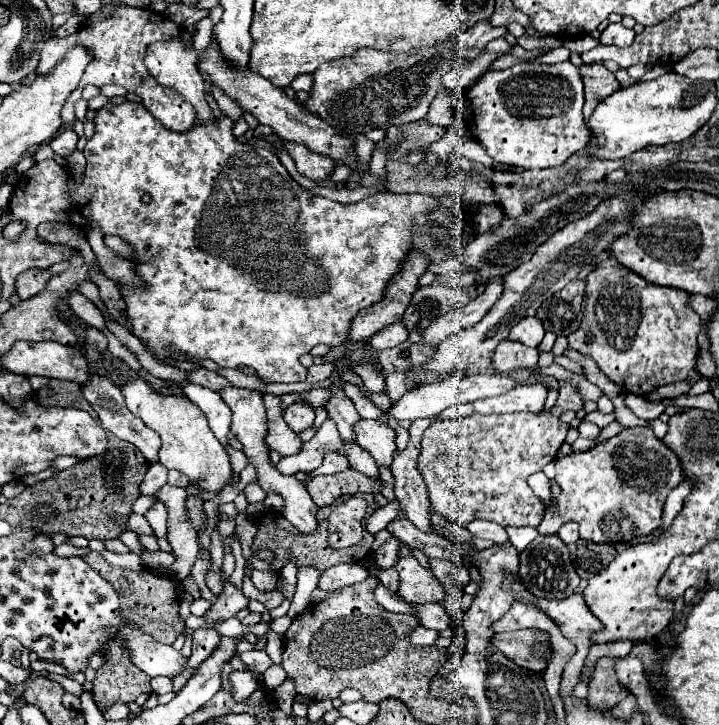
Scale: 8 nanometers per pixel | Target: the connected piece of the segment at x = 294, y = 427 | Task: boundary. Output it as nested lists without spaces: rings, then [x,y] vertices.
[[[294,402],[294,404],[290,404],[284,410],[284,420],[286,420],[286,424],[290,426],[292,432],[300,434],[300,432],[304,432],[306,428],[312,426],[312,422],[314,422],[314,410],[308,408],[306,404],[296,404]]]

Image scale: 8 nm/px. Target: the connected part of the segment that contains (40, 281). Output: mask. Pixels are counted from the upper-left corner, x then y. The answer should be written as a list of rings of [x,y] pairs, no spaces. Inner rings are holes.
[[[26,270],[16,278],[16,288],[18,288],[18,296],[20,300],[28,300],[30,296],[40,294],[46,284],[50,282],[52,274],[48,270]]]

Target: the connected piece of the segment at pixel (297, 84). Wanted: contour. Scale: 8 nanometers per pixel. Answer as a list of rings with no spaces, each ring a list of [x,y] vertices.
[[[302,74],[302,76],[298,76],[290,86],[292,86],[294,92],[300,92],[300,90],[310,92],[310,90],[312,90],[312,74]]]

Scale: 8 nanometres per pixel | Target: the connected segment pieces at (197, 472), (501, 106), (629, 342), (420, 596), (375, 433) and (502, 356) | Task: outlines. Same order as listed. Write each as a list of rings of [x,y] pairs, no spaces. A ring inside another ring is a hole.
[[[132,376],[124,382],[122,394],[126,398],[128,410],[140,418],[148,428],[160,434],[162,446],[158,450],[158,462],[168,470],[180,470],[188,476],[190,484],[198,486],[204,492],[218,494],[232,476],[232,466],[228,460],[226,448],[216,440],[214,432],[210,430],[206,416],[188,400],[176,396],[160,396],[156,394],[148,382],[140,376]]]
[[[526,62],[524,72],[518,74],[518,68],[506,70],[488,70],[482,74],[476,84],[468,90],[468,104],[472,110],[470,132],[482,142],[488,156],[494,162],[506,166],[520,166],[526,170],[542,170],[550,166],[560,166],[570,154],[588,146],[590,132],[582,118],[584,104],[584,84],[582,74],[578,74],[578,66],[572,62],[562,64],[530,64]]]
[[[610,258],[586,278],[584,318],[580,328],[568,336],[568,346],[592,356],[614,384],[638,396],[680,380],[696,382],[700,378],[696,372],[700,316],[692,310],[690,296],[680,288],[650,284]]]
[[[398,558],[396,568],[400,572],[400,590],[398,596],[404,598],[406,602],[444,602],[446,590],[442,582],[426,568],[422,568],[414,558]]]
[[[360,418],[354,426],[354,436],[356,436],[356,444],[364,450],[368,450],[376,464],[382,466],[390,466],[392,456],[396,452],[396,434],[388,424],[378,424],[378,420],[366,420]]]
[[[502,340],[498,344],[498,352],[494,352],[494,368],[500,372],[508,372],[514,368],[528,368],[538,364],[538,350],[526,348],[520,342]]]

